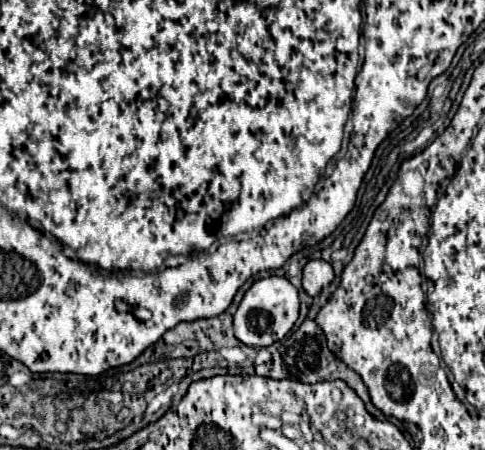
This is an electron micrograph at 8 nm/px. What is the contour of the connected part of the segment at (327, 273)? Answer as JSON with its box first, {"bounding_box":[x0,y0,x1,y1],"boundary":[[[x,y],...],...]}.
{"bounding_box":[303,259,333,297],"boundary":[[[311,259],[305,269],[303,269],[303,289],[311,295],[317,297],[319,291],[333,281],[333,269],[327,261],[323,259]]]}

